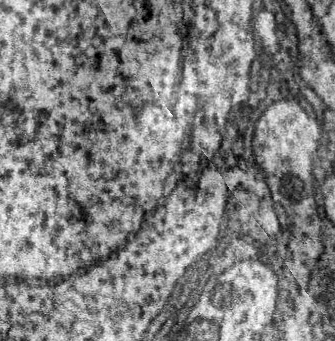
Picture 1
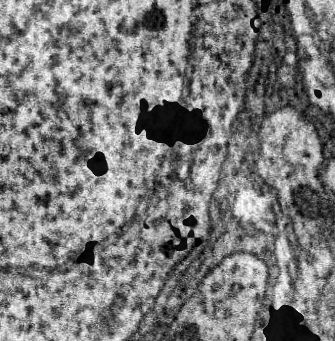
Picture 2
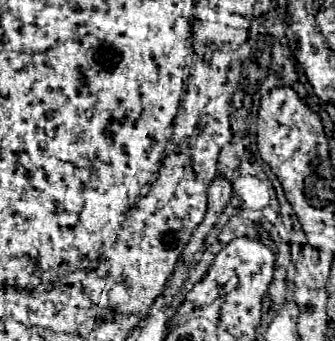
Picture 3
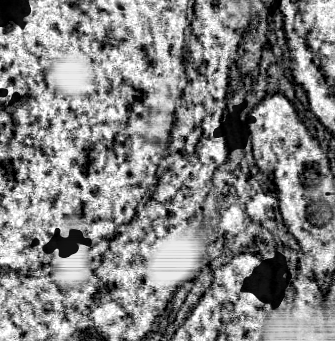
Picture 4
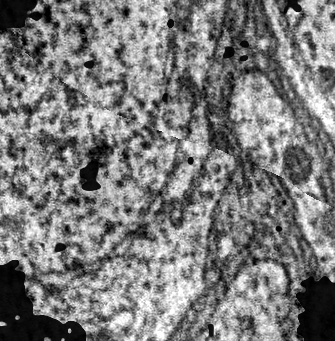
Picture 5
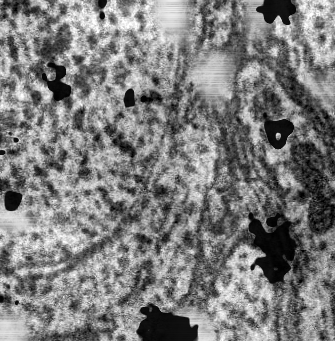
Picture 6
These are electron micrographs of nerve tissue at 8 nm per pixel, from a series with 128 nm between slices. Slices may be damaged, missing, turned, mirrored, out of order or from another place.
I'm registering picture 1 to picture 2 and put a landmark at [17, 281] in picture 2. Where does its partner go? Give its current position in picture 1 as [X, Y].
[25, 293]

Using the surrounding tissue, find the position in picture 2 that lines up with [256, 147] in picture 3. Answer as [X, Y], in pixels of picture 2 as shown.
[253, 163]

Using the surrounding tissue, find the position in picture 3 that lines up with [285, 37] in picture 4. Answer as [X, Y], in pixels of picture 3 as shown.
[288, 21]

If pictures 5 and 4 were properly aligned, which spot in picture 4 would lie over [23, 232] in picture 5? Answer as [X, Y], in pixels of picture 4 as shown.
[10, 225]

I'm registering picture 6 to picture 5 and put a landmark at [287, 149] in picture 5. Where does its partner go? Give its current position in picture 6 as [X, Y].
[300, 156]

